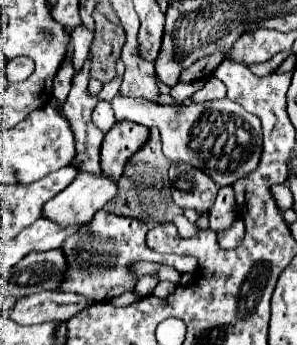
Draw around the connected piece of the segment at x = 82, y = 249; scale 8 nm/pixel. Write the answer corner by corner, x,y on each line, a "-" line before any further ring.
105,209
97,211
97,215
77,231
77,235
71,235
61,245
61,251
65,251
65,259
69,259
69,267
65,271
65,283
57,287
57,291
65,293
77,293
93,303
107,303
113,297
119,297
125,291
131,291
135,287
133,275
129,275
129,263
137,261
151,261
151,263
165,263
175,267
179,273
195,273
197,271
197,259
187,255
161,255
147,247
145,243
147,225
141,219
133,217
121,217
113,215

